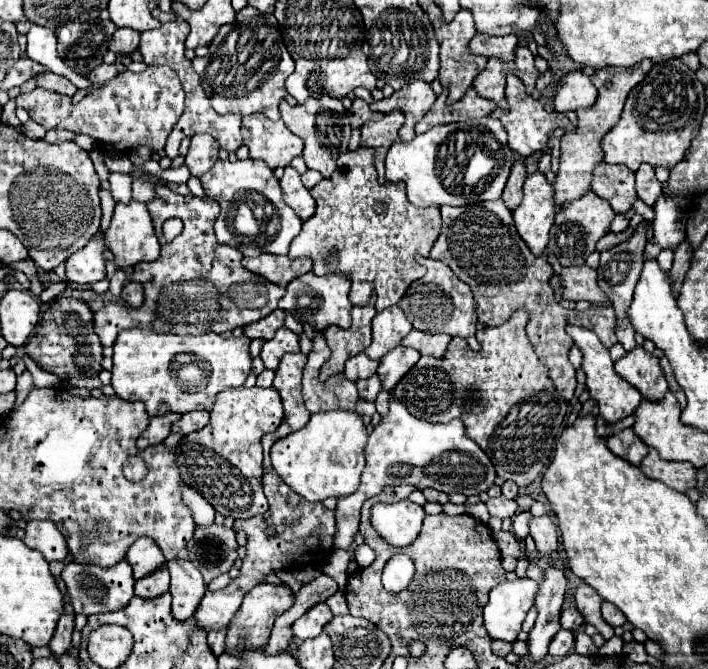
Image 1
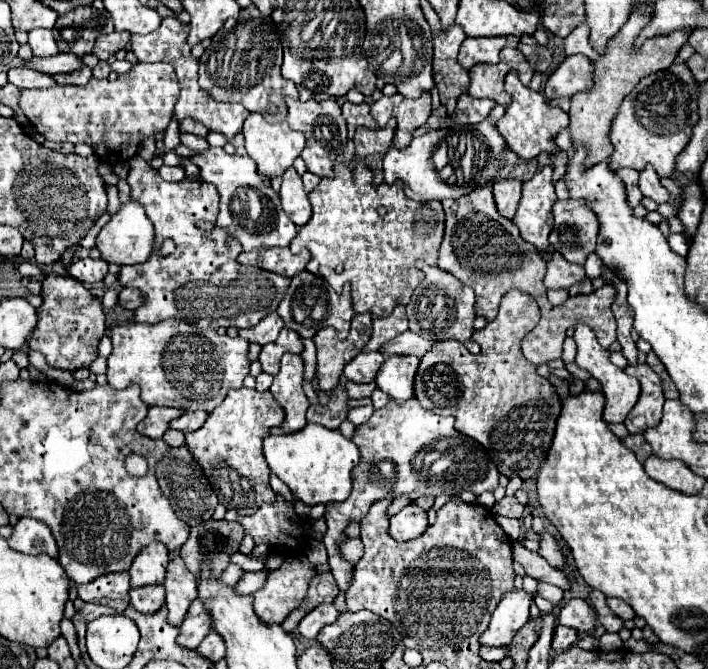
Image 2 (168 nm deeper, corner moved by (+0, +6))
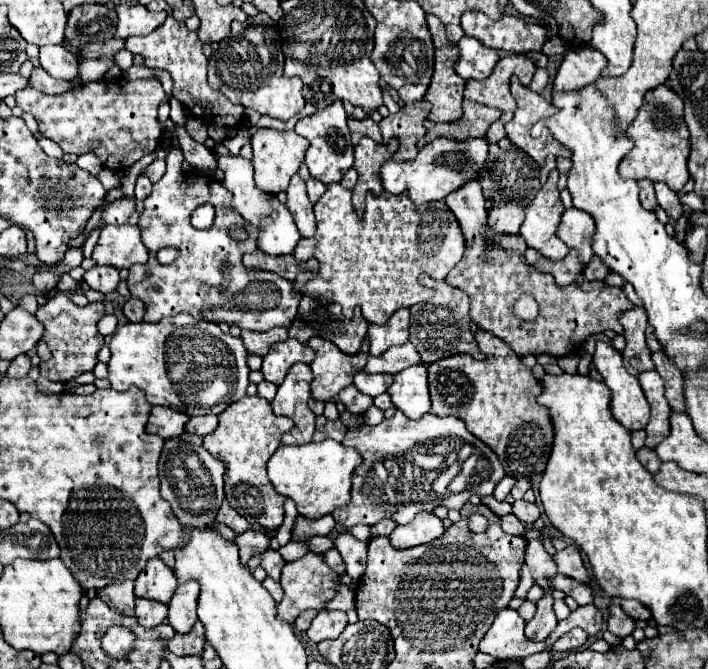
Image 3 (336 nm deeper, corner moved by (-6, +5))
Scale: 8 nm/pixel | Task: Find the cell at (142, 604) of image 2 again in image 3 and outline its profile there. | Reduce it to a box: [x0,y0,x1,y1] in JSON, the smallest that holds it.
[135,599,167,629]

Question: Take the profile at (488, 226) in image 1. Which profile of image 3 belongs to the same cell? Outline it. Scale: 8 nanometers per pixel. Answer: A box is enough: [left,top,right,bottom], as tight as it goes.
[445,181,631,357]

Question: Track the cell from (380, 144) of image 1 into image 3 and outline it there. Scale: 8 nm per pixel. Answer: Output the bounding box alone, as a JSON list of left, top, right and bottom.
[353,137,397,215]

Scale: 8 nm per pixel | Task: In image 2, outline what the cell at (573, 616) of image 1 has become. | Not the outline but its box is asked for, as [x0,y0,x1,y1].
[559,600,597,632]

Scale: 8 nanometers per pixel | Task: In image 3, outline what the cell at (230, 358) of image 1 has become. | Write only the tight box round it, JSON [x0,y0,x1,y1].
[109,317,249,415]

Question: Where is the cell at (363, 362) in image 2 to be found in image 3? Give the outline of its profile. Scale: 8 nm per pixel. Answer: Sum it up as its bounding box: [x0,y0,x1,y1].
[353,369,393,397]

